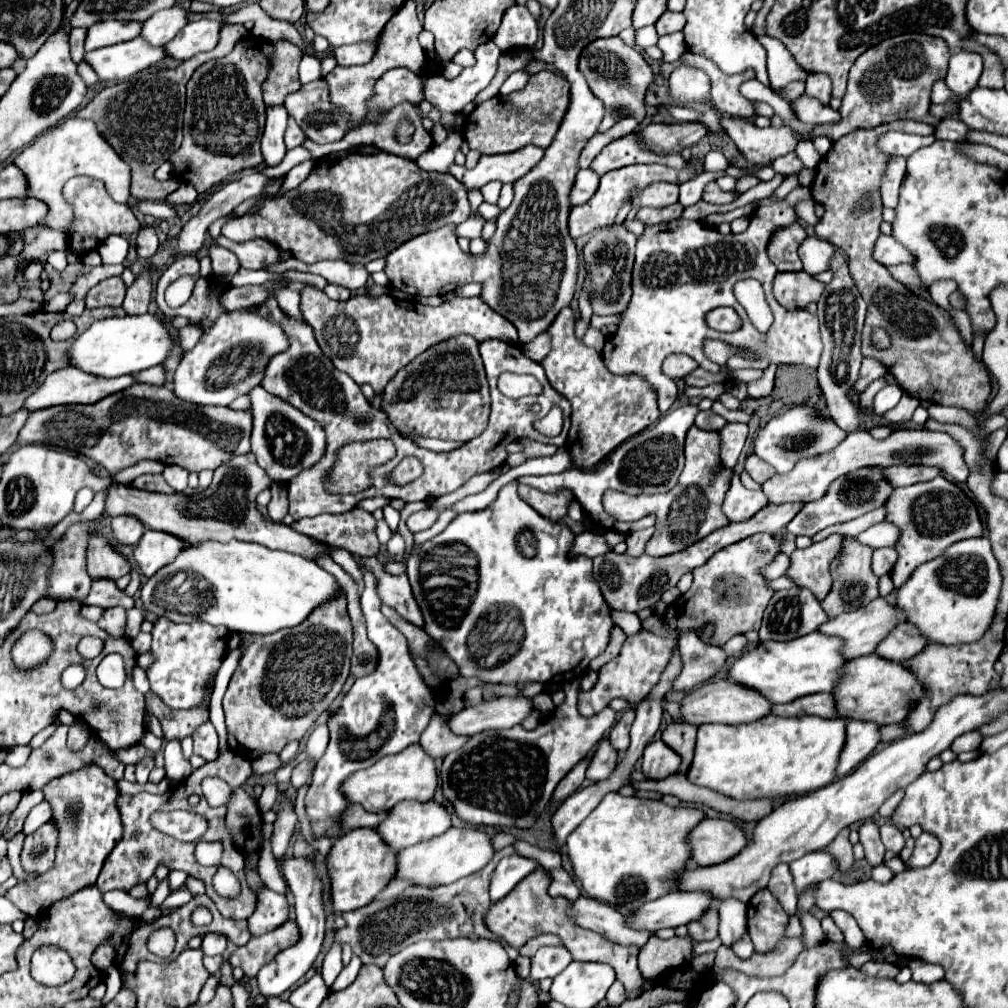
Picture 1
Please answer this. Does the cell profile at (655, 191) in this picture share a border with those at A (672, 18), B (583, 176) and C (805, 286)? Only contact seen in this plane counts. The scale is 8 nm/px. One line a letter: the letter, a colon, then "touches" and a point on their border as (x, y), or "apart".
A: apart
B: apart
C: apart

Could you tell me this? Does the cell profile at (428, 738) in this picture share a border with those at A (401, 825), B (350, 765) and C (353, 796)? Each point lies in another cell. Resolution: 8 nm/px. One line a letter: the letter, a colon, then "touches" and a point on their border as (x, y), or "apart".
A: apart
B: touches (426, 726)
C: touches (426, 752)

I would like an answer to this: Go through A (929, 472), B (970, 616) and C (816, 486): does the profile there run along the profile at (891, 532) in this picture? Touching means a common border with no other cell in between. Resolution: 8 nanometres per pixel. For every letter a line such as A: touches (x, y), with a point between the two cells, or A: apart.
A: apart
B: apart
C: apart

